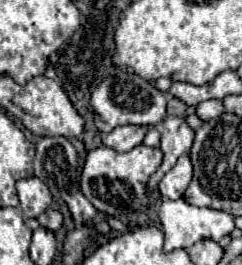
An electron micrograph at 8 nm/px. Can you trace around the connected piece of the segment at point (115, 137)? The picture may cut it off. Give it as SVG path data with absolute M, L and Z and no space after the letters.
M118 126L110 134L106 134L102 144L116 152L128 152L134 146L142 144L146 132L148 132L148 128L144 128L144 126Z

